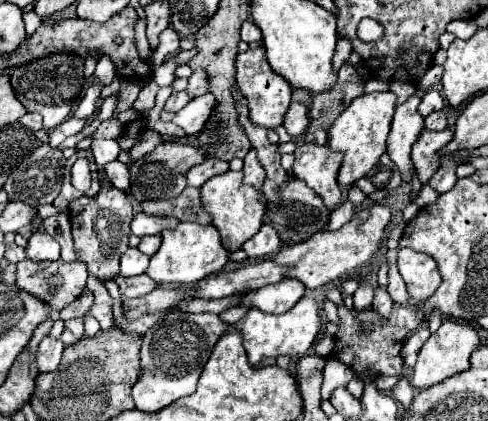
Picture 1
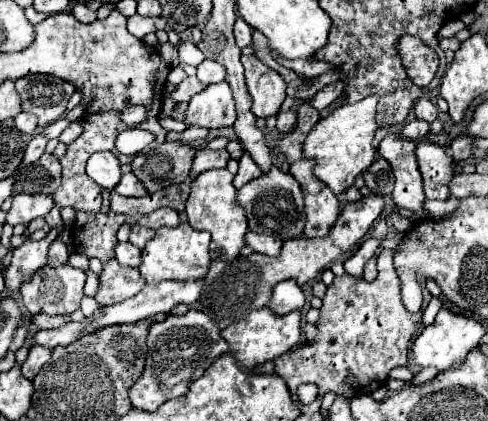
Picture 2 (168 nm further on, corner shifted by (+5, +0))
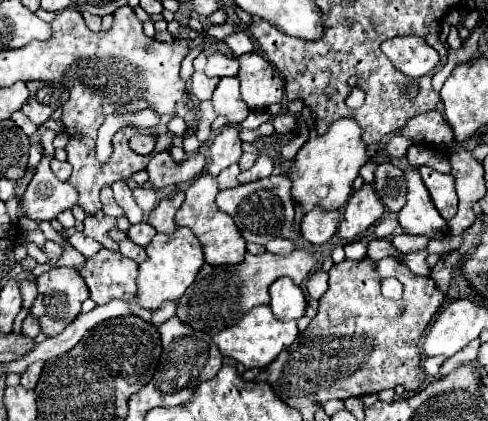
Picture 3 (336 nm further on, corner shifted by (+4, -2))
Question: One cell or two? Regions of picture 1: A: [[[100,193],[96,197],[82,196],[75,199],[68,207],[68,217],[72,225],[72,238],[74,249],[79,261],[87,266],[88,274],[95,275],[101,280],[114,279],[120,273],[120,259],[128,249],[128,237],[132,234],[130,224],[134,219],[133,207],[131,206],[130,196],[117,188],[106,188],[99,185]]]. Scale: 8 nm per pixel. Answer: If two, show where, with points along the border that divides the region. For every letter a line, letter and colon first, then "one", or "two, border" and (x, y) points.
A: one

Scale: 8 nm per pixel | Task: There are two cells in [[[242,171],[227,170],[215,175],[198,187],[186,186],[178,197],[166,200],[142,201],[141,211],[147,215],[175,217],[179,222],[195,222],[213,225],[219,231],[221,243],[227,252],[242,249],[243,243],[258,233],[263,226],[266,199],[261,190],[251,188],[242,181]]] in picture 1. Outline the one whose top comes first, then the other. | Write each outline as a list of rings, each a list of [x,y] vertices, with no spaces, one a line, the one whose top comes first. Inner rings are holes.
[[[227,170],[226,173],[208,179],[200,188],[200,201],[210,215],[210,225],[219,231],[221,243],[227,252],[242,249],[243,243],[258,233],[263,226],[266,199],[261,190],[251,188],[242,181],[242,171]]]
[[[186,186],[178,197],[148,200],[140,203],[142,213],[153,216],[175,217],[179,222],[210,224],[210,215],[200,201],[200,188]]]

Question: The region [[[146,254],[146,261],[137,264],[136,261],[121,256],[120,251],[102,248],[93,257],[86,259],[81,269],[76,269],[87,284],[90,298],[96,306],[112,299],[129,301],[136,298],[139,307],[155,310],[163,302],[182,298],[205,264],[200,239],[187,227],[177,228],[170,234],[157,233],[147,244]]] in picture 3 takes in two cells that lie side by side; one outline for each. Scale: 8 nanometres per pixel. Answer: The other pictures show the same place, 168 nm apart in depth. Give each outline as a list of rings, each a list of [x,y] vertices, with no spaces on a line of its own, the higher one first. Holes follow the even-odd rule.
[[[187,227],[177,228],[170,234],[157,233],[147,244],[146,254],[146,261],[138,263],[136,300],[139,307],[147,310],[155,310],[163,302],[182,298],[205,264],[200,239]]]
[[[102,248],[76,271],[83,277],[96,306],[112,299],[129,301],[137,296],[138,264],[121,256],[120,251]]]

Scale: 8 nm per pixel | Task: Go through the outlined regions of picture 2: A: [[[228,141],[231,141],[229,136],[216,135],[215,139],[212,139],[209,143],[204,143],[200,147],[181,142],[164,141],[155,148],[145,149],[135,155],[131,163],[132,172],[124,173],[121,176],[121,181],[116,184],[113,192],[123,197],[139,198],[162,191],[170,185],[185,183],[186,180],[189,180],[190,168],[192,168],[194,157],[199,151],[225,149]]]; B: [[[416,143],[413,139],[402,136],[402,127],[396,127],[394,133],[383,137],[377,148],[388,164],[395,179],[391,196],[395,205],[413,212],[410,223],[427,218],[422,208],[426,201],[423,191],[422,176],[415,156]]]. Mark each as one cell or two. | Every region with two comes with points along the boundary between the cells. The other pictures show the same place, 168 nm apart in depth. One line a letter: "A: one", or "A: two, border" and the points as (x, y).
A: two, border (133, 172), (137, 180), (149, 193)
B: one

